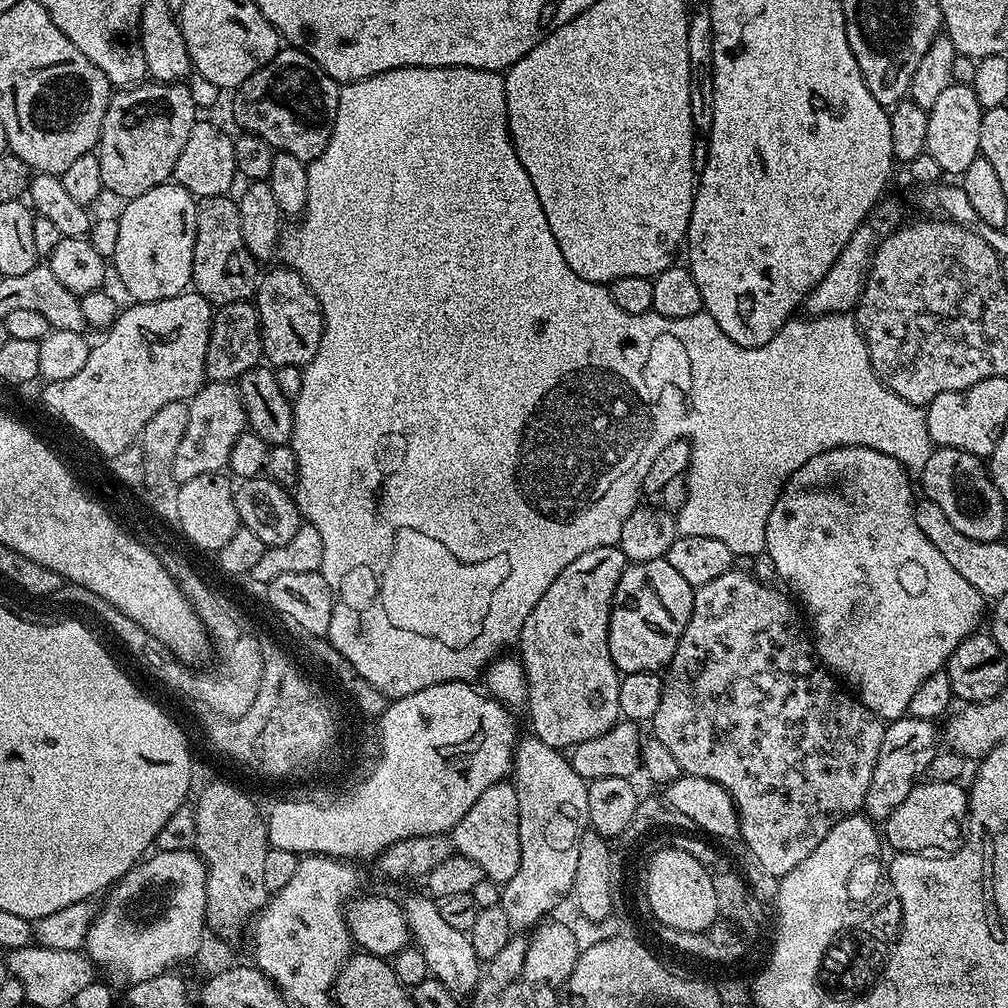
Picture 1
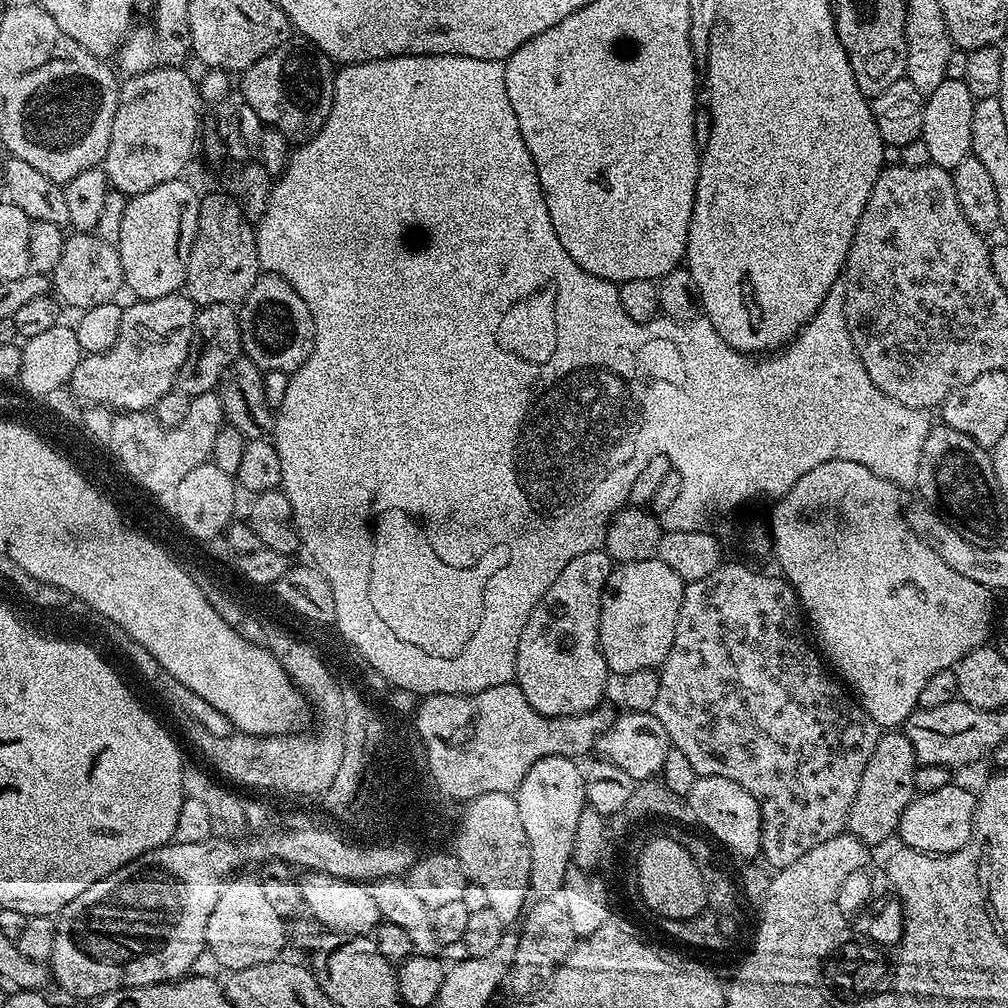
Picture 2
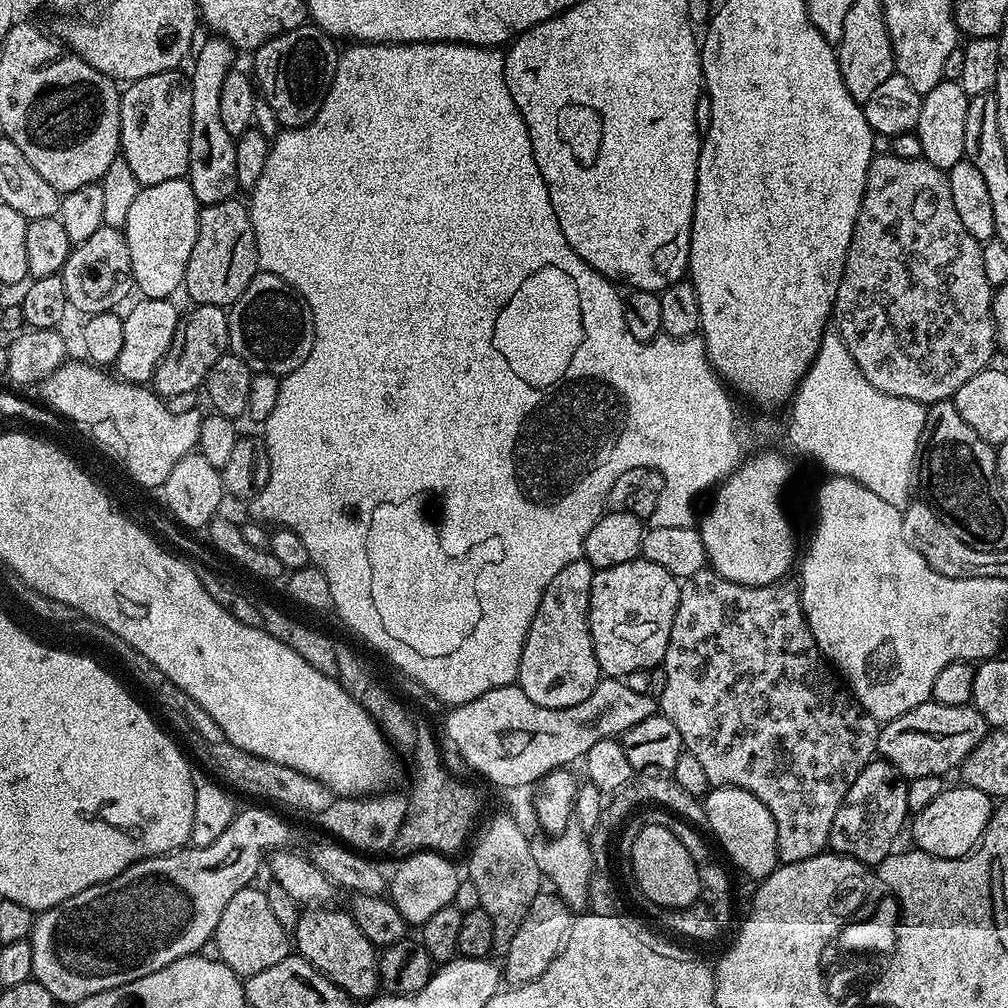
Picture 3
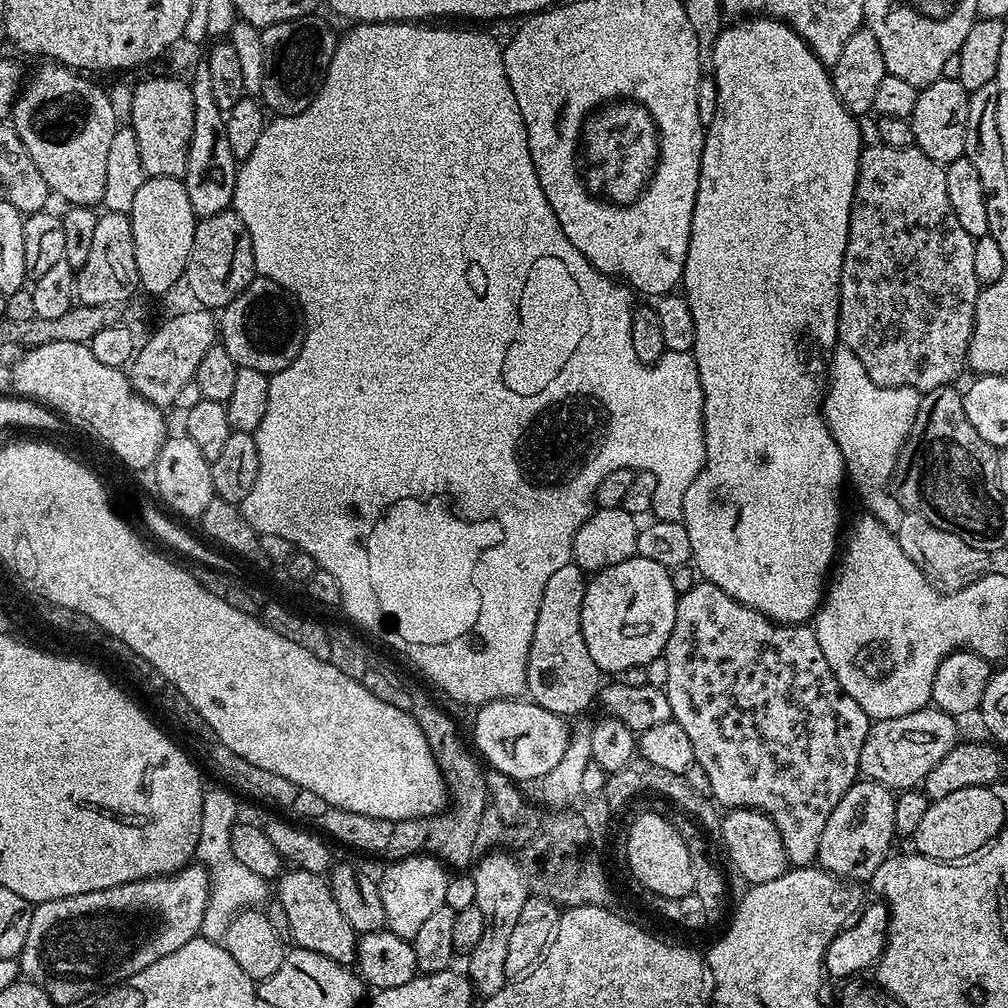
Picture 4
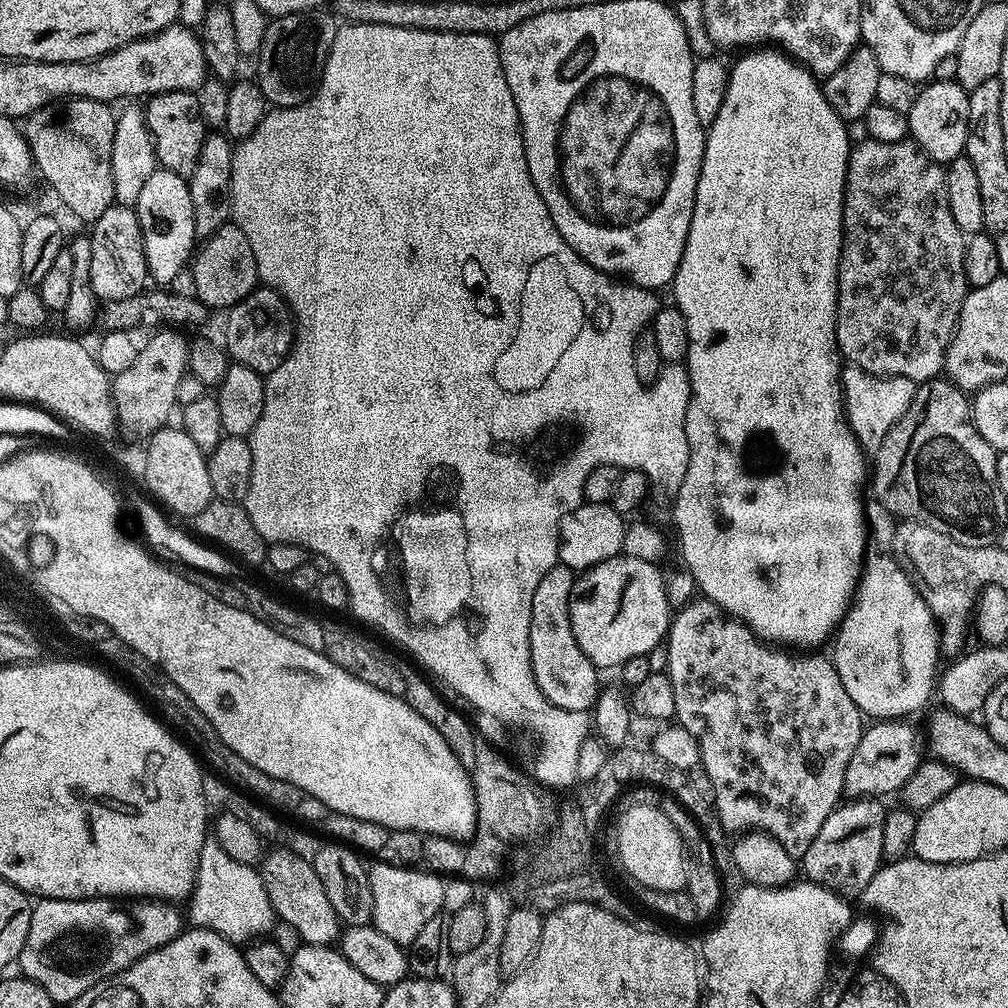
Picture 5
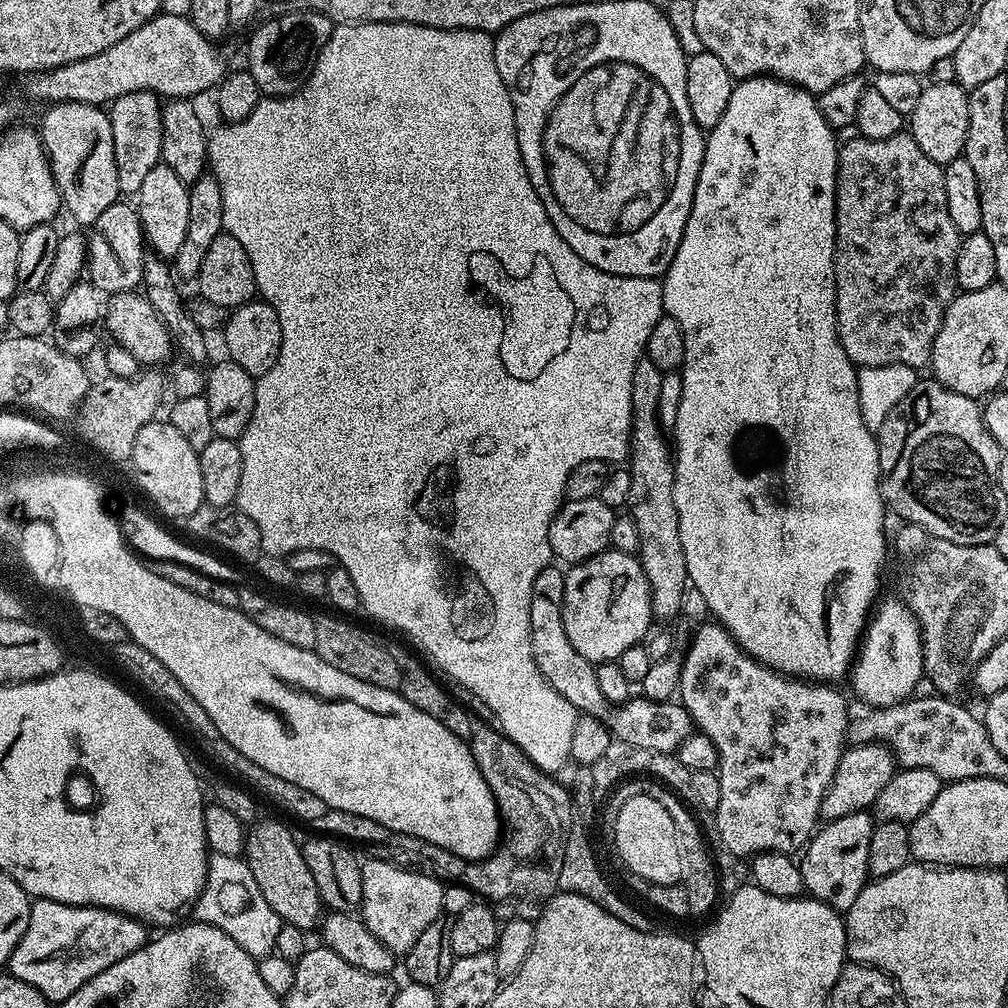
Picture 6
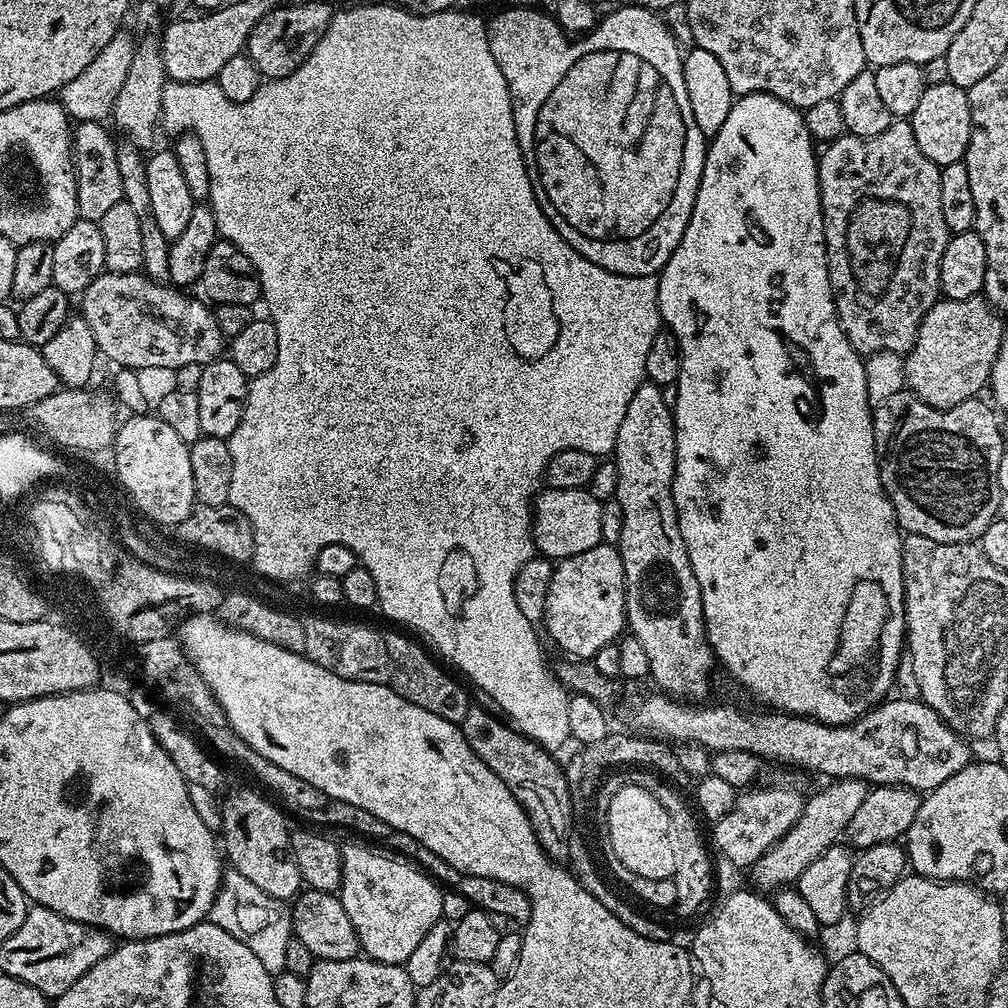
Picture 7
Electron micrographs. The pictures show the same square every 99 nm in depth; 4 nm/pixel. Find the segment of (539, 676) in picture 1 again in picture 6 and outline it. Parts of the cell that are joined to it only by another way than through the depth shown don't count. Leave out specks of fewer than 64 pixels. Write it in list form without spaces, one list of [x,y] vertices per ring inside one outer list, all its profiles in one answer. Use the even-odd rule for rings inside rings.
[[[549,566],[538,574],[530,598],[530,626],[532,627],[532,653],[534,662],[554,690],[576,708],[577,713],[597,716],[612,732],[613,737],[630,746],[642,746],[642,750],[675,753],[686,737],[693,735],[694,725],[690,714],[679,702],[665,702],[647,698],[629,698],[619,706],[613,706],[602,694],[594,665],[566,638],[566,626],[562,622],[564,605],[564,572]]]

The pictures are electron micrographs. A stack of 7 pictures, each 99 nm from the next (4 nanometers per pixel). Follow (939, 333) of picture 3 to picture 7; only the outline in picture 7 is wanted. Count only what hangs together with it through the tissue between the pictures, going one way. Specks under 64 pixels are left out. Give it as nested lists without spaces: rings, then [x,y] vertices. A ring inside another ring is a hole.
[[[893,119],[891,126],[870,138],[845,134],[819,153],[820,201],[824,215],[824,245],[828,251],[828,273],[836,299],[842,330],[861,357],[875,352],[907,354],[914,346],[922,318],[941,299],[942,256],[950,233],[942,218],[941,165],[930,162],[918,150],[911,123]]]

